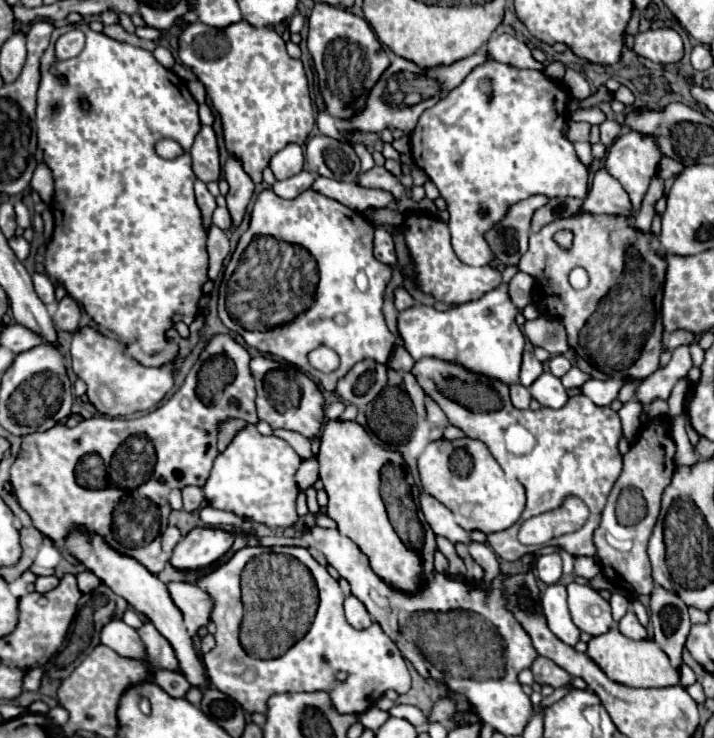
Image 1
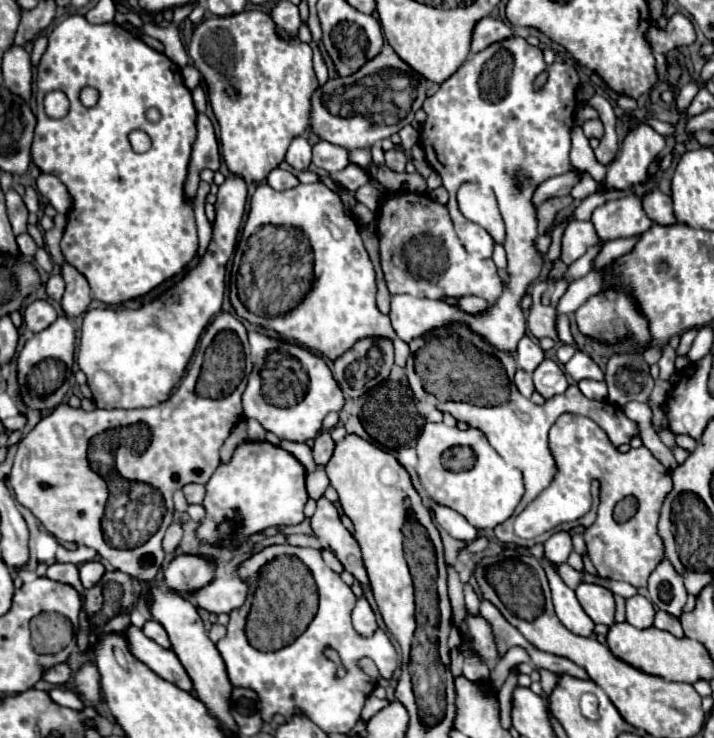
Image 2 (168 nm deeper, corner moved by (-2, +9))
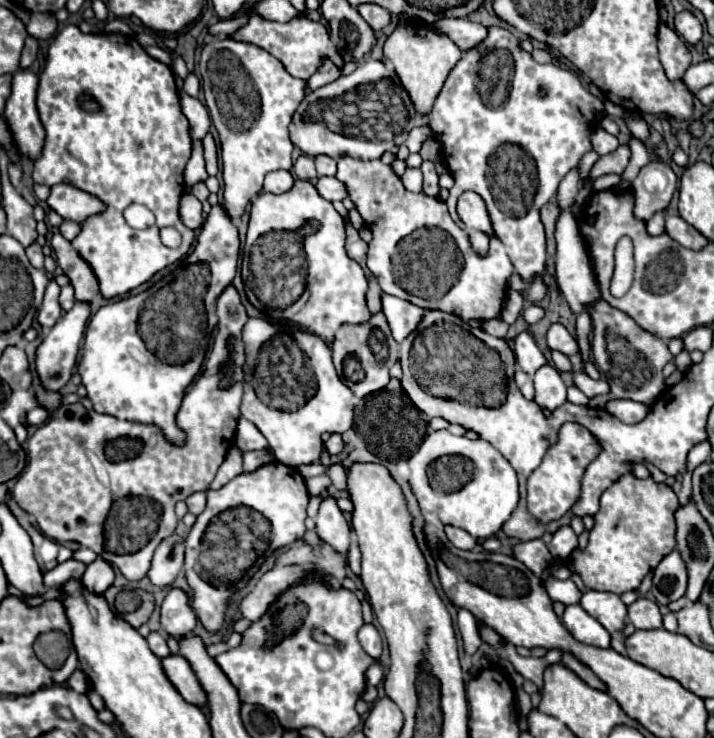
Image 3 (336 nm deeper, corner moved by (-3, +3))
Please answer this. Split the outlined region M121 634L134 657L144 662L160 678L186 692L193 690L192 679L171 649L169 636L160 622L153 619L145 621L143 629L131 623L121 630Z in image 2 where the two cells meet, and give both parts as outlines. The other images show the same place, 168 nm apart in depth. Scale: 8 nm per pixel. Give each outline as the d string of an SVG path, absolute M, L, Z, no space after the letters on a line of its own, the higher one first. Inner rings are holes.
M152 619L145 621L143 631L147 638L151 638L156 644L162 646L162 648L171 649L169 636L166 633L166 630L162 627L162 624L157 622L157 620Z
M132 623L126 629L122 629L121 634L134 657L144 662L160 678L172 682L186 692L193 690L192 679L172 649L162 648L154 640L147 638L143 629Z

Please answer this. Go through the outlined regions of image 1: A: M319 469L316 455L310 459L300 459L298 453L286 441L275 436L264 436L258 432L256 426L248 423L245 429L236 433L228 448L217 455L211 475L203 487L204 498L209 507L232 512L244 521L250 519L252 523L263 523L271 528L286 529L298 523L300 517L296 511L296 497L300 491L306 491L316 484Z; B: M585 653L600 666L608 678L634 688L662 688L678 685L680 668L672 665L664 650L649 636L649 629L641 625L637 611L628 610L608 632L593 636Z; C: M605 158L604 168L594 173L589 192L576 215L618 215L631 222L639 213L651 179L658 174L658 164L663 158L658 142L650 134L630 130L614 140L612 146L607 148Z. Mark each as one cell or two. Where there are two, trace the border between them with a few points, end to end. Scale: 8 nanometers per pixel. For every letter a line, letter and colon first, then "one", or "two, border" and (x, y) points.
A: two, border (302, 459), (295, 474), (295, 480), (301, 490)
B: two, border (615, 624), (624, 635), (630, 638), (640, 639), (648, 636)
C: two, border (605, 167), (605, 170), (618, 181), (629, 197), (629, 201), (637, 209)

